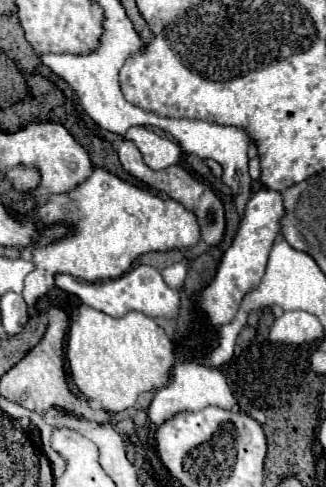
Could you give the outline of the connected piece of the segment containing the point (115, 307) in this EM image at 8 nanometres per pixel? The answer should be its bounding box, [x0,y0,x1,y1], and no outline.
[56,265,180,317]

